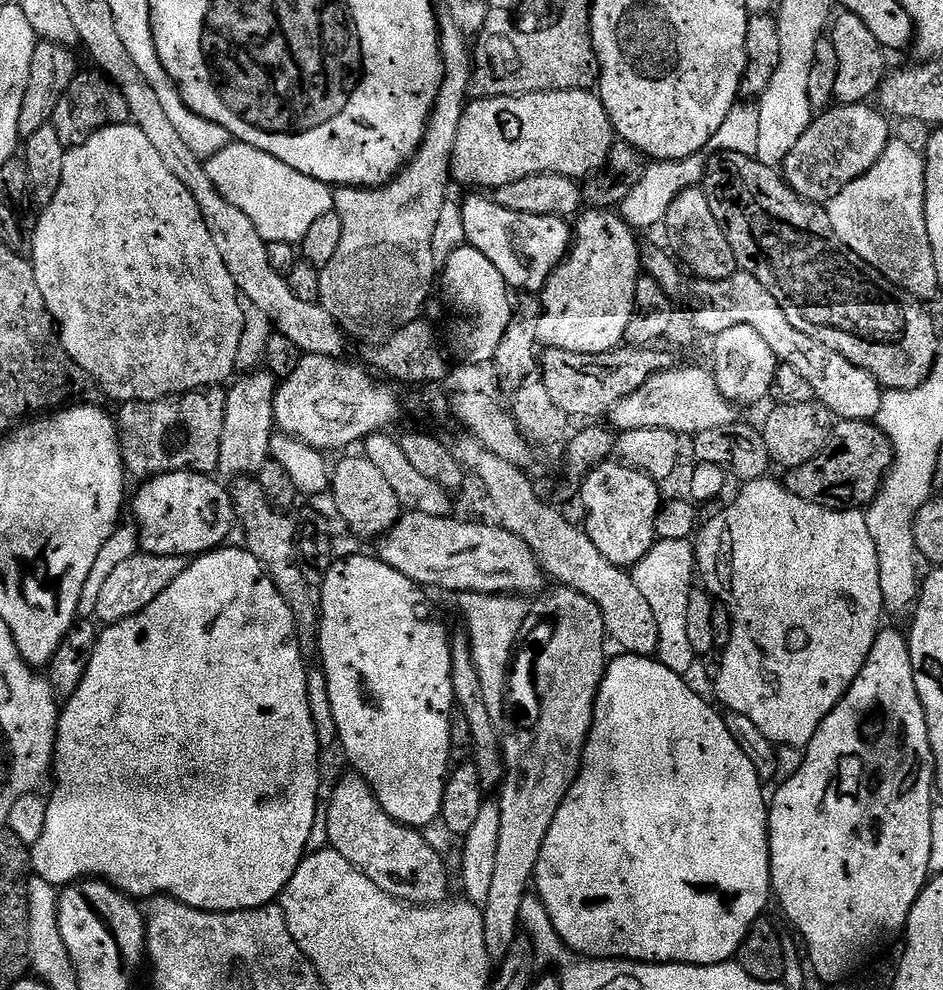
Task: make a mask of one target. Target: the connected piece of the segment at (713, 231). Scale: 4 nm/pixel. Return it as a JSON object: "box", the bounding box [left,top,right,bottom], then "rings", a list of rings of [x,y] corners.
{"box":[662,186,738,280],"rings":[[[695,186],[682,190],[674,198],[674,202],[671,202],[662,224],[664,228],[668,227],[668,236],[672,239],[671,251],[693,277],[702,280],[721,280],[730,278],[738,270],[734,250],[730,242],[726,242],[726,234],[722,234],[722,226],[718,226],[718,218],[714,218],[710,210],[710,202],[703,187]]]}

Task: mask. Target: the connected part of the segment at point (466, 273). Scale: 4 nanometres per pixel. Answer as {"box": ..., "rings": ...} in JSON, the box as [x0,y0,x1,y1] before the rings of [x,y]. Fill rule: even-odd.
{"box":[442,246,514,365],"rings":[[[471,246],[458,247],[450,254],[442,267],[442,284],[443,280],[444,300],[452,311],[448,340],[453,350],[468,364],[487,365],[494,358],[494,350],[498,350],[498,342],[502,342],[514,311],[508,284],[498,274],[494,262]]]}

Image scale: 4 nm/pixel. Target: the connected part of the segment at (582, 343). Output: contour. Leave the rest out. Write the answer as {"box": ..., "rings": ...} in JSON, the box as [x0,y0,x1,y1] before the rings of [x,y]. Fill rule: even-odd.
{"box":[536,207,642,354],"rings":[[[589,207],[587,210],[579,213],[576,222],[577,224],[574,224],[572,247],[569,248],[564,261],[552,271],[552,276],[544,283],[543,289],[539,293],[538,307],[540,309],[540,317],[538,318],[538,334],[536,335],[536,339],[544,348],[570,350],[574,354],[602,354],[603,352],[609,352],[621,347],[624,344],[626,326],[630,326],[630,318],[636,313],[636,283],[640,281],[642,275],[642,248],[636,245],[637,233],[615,211]]]}

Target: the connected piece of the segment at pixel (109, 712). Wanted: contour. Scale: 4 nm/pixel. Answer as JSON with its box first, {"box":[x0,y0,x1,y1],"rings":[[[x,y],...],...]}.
{"box":[34,546,322,912],"rings":[[[221,546],[221,547],[218,547],[218,548],[213,548],[213,549],[212,549],[212,551],[211,551],[211,552],[205,552],[205,553],[203,553],[203,554],[201,554],[201,555],[199,555],[199,556],[197,556],[197,557],[195,557],[195,559],[193,559],[193,560],[192,560],[192,561],[191,561],[191,563],[189,563],[189,564],[188,564],[188,565],[187,565],[187,566],[186,566],[186,567],[185,567],[185,568],[183,568],[183,569],[182,569],[182,571],[181,571],[181,572],[180,572],[180,573],[179,573],[179,574],[178,574],[178,578],[174,578],[174,582],[170,582],[170,586],[169,586],[169,587],[168,587],[168,588],[167,588],[167,589],[166,589],[166,590],[162,590],[162,594],[158,594],[158,598],[154,598],[154,602],[150,602],[150,603],[149,603],[149,604],[147,604],[147,606],[146,606],[146,607],[144,607],[144,608],[143,608],[143,609],[142,609],[142,611],[140,611],[140,612],[135,612],[135,614],[134,614],[134,615],[132,615],[132,616],[128,616],[128,617],[127,617],[127,618],[125,618],[125,619],[124,619],[124,620],[119,620],[119,621],[118,621],[118,622],[117,622],[117,623],[116,623],[116,624],[110,624],[110,625],[107,625],[107,627],[105,627],[105,628],[104,628],[104,629],[103,629],[103,631],[101,631],[101,632],[100,632],[100,633],[99,633],[99,635],[97,635],[97,637],[96,637],[96,649],[95,649],[95,650],[94,650],[94,654],[93,654],[93,655],[92,655],[92,657],[91,657],[91,658],[90,658],[90,662],[89,662],[89,663],[88,663],[88,665],[87,665],[87,666],[86,666],[86,674],[85,674],[85,675],[84,675],[84,677],[83,677],[83,678],[82,678],[82,682],[81,682],[81,683],[80,683],[80,685],[79,685],[79,686],[78,686],[78,690],[74,690],[74,694],[73,694],[73,695],[72,695],[72,696],[71,696],[71,698],[70,698],[70,699],[68,699],[68,701],[66,701],[66,703],[65,703],[65,704],[64,704],[64,705],[63,705],[63,708],[62,708],[62,711],[61,711],[61,714],[60,714],[60,722],[59,722],[59,724],[57,724],[57,725],[56,725],[56,758],[55,758],[55,761],[54,761],[54,787],[53,787],[53,788],[52,788],[52,789],[51,789],[51,792],[50,792],[50,795],[49,795],[49,796],[48,796],[48,797],[47,797],[47,802],[48,802],[48,809],[47,809],[47,810],[46,810],[46,826],[45,826],[45,827],[43,827],[43,829],[42,829],[42,832],[43,832],[43,833],[44,833],[44,836],[43,836],[43,837],[42,837],[42,838],[38,838],[38,842],[37,842],[37,843],[36,843],[36,845],[35,845],[35,846],[34,846],[34,872],[35,872],[35,875],[37,875],[37,876],[40,876],[40,877],[43,877],[43,878],[44,878],[44,880],[45,880],[45,881],[46,881],[46,882],[48,882],[48,883],[50,883],[50,884],[53,884],[53,885],[55,885],[55,886],[67,886],[67,885],[70,885],[70,884],[73,884],[73,883],[75,883],[75,882],[76,882],[76,881],[78,881],[78,880],[82,880],[82,879],[85,879],[85,878],[103,878],[103,879],[105,879],[105,880],[107,880],[107,881],[108,881],[108,883],[109,883],[109,884],[112,884],[112,885],[114,885],[114,886],[115,886],[115,888],[119,888],[119,889],[120,889],[120,891],[121,891],[121,892],[123,892],[123,893],[124,893],[124,895],[125,895],[125,896],[130,896],[130,897],[133,897],[133,898],[141,898],[141,897],[140,897],[140,896],[144,896],[144,897],[143,897],[143,898],[151,898],[151,897],[154,897],[154,896],[158,896],[158,895],[161,895],[161,894],[163,894],[163,895],[165,895],[165,896],[173,896],[173,898],[174,898],[174,899],[176,899],[176,900],[180,900],[180,901],[182,901],[182,903],[183,903],[183,904],[185,904],[185,905],[186,905],[186,906],[190,906],[190,907],[191,907],[191,908],[197,908],[197,909],[198,909],[198,910],[206,910],[206,911],[207,911],[207,912],[241,912],[241,911],[242,911],[242,909],[243,909],[243,908],[261,908],[261,906],[262,906],[262,905],[264,905],[264,904],[271,904],[271,903],[273,903],[273,901],[275,901],[275,900],[276,900],[276,899],[277,899],[277,897],[279,897],[279,895],[280,895],[280,893],[281,893],[281,892],[283,892],[283,890],[284,890],[284,887],[286,887],[286,886],[287,886],[287,884],[288,884],[288,883],[289,883],[289,882],[290,882],[290,878],[291,878],[291,877],[292,877],[292,876],[293,876],[293,874],[294,874],[294,873],[295,873],[295,872],[296,872],[296,868],[297,868],[297,867],[298,867],[298,865],[299,865],[299,864],[300,864],[300,862],[301,862],[301,860],[303,860],[303,859],[304,859],[304,857],[305,857],[305,855],[306,855],[306,849],[307,849],[307,848],[308,848],[308,847],[309,847],[309,845],[308,845],[308,846],[307,846],[307,844],[308,844],[308,839],[310,839],[310,838],[311,838],[311,836],[312,836],[312,827],[314,827],[314,826],[315,826],[315,824],[316,824],[316,827],[317,827],[317,824],[318,824],[318,812],[317,812],[317,816],[316,816],[316,799],[318,799],[318,798],[319,798],[319,796],[320,796],[320,755],[322,755],[322,749],[321,749],[321,746],[320,746],[320,743],[319,743],[319,742],[318,742],[318,734],[317,734],[317,733],[316,733],[316,727],[315,727],[315,726],[314,726],[314,722],[313,722],[313,721],[312,721],[312,715],[311,715],[311,714],[310,714],[310,702],[309,702],[309,701],[308,701],[308,668],[307,668],[307,667],[306,667],[306,663],[305,663],[305,664],[304,664],[304,659],[306,659],[306,656],[305,656],[305,653],[304,653],[304,652],[303,652],[303,651],[302,651],[302,649],[301,649],[301,647],[300,647],[300,644],[299,644],[299,642],[298,642],[298,641],[296,641],[296,627],[295,627],[295,626],[294,626],[294,614],[290,614],[290,606],[286,606],[286,602],[285,602],[285,601],[284,601],[284,599],[283,599],[283,598],[282,598],[282,594],[278,594],[278,590],[277,590],[277,589],[276,589],[276,587],[275,587],[275,586],[274,586],[274,582],[273,582],[273,581],[272,581],[272,579],[270,579],[270,577],[269,577],[269,576],[268,576],[268,571],[266,571],[266,569],[265,569],[265,568],[263,568],[263,567],[262,567],[262,566],[261,566],[261,565],[260,565],[260,563],[259,563],[259,562],[258,562],[258,558],[254,558],[254,554],[250,554],[250,553],[249,553],[249,552],[248,552],[248,549],[247,549],[247,548],[245,548],[245,547],[243,547],[243,546],[237,546],[237,548],[228,548],[228,547],[229,547],[229,546]]]}

